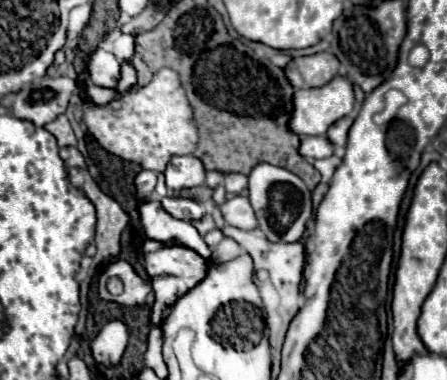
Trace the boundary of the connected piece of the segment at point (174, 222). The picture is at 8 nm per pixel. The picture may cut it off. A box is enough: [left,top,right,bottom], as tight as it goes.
[139,199,211,259]

